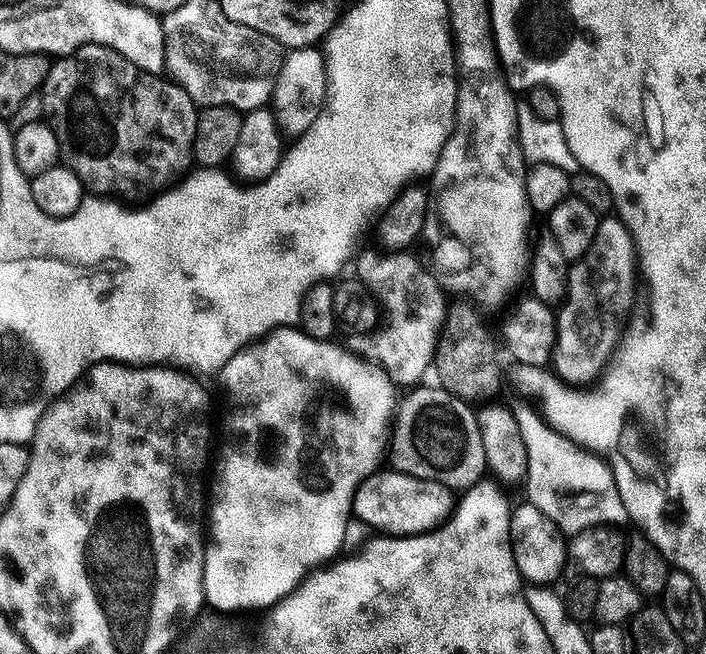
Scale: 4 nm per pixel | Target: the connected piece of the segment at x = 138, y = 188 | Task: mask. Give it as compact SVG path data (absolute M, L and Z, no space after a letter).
M87 44L74 50L68 56L53 59L48 70L48 77L44 79L42 99L43 115L46 117L47 123L51 124L54 134L58 138L60 160L67 168L74 170L74 174L78 174L78 178L84 183L84 187L89 193L101 198L123 198L125 201L136 199L140 200L136 202L144 202L171 188L193 167L192 143L196 140L198 105L192 101L190 94L186 94L186 90L182 90L182 86L175 80L154 72L143 72L141 68L134 66L134 62L130 62L122 54L118 54L106 46Z

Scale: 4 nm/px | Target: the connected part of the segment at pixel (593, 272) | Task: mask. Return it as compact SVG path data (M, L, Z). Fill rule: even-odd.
M605 215L590 250L569 267L568 293L556 312L556 350L550 364L565 384L591 385L608 367L630 320L636 280L638 284L636 247L630 230L615 215Z

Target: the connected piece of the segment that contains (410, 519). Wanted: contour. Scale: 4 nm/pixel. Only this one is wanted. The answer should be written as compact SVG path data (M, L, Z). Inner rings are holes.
M377 470L370 478L366 478L356 487L356 493L352 499L351 515L361 520L373 533L386 536L422 536L425 532L432 532L440 527L454 511L453 489L442 486L433 480L426 478L414 478L405 472L395 470Z

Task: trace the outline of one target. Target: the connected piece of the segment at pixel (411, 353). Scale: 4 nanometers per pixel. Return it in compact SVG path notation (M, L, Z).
M411 251L389 254L376 252L362 253L360 261L358 256L355 275L372 293L372 298L382 313L382 323L373 331L353 335L350 348L365 360L379 364L393 384L412 386L423 381L420 379L423 378L424 371L427 368L429 371L436 359L436 344L440 340L440 333L446 328L446 293L431 271L411 256Z

